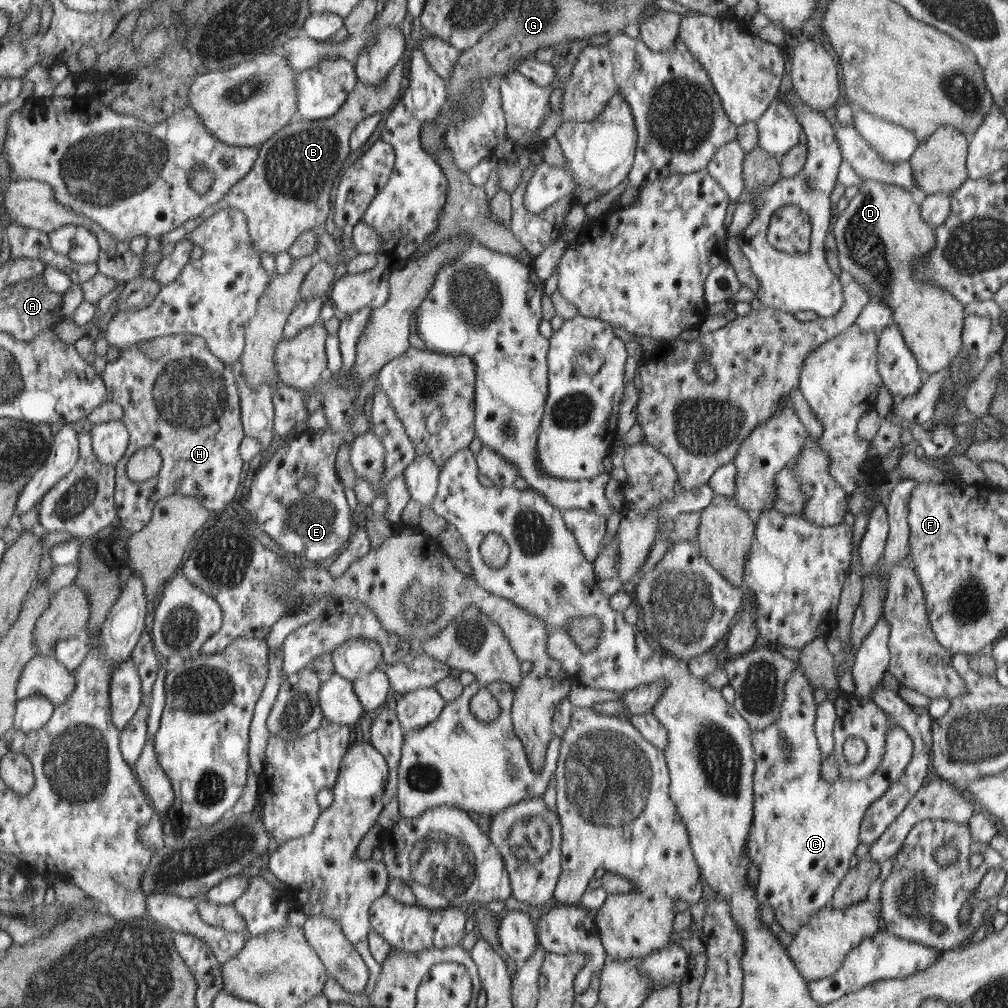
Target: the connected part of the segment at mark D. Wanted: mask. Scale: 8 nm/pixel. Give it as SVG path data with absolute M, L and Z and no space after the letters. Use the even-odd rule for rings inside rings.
M860 178L858 193L848 202L844 212L838 215L834 224L838 262L840 269L852 275L852 279L862 284L870 299L877 299L892 310L892 322L898 326L906 346L916 357L918 367L924 374L932 374L949 367L962 345L965 306L936 283L916 281L913 278L915 267L921 264L936 247L935 230L924 223L920 206L914 201L908 189L895 184L882 183L870 178Z

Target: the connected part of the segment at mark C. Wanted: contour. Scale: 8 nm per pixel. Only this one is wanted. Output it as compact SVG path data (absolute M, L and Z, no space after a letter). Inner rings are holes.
M796 665L796 667L794 667L794 671L792 671L792 675L790 675L790 677L788 677L788 681L786 681L786 689L784 689L784 699L782 699L779 719L762 730L751 732L751 744L755 748L756 764L754 773L755 810L754 823L751 825L751 832L748 832L749 840L747 850L745 851L745 858L747 858L748 866L751 863L757 864L758 866L759 876L758 884L756 885L756 897L758 897L760 904L762 906L771 906L772 909L774 909L774 920L777 920L784 930L792 932L793 934L796 934L798 929L800 929L802 925L806 924L806 921L808 921L812 915L820 912L822 907L830 905L834 891L836 891L836 887L838 887L840 881L842 881L842 879L846 876L846 873L850 870L850 859L854 856L858 845L861 844L859 838L863 815L873 802L876 802L879 797L884 795L889 790L889 787L893 783L898 782L898 780L904 776L903 773L905 772L906 766L908 766L908 762L910 762L913 756L912 738L906 733L906 730L903 730L902 727L892 726L889 728L889 734L887 735L886 753L884 759L880 762L881 766L876 770L875 774L872 774L871 776L868 776L860 781L848 781L839 776L835 782L828 783L826 780L821 778L821 762L823 760L821 758L821 751L818 747L818 742L815 736L816 709L817 705L814 702L814 688L803 675L801 667ZM781 742L789 742L789 746L791 746L790 759L786 759L781 754Z

